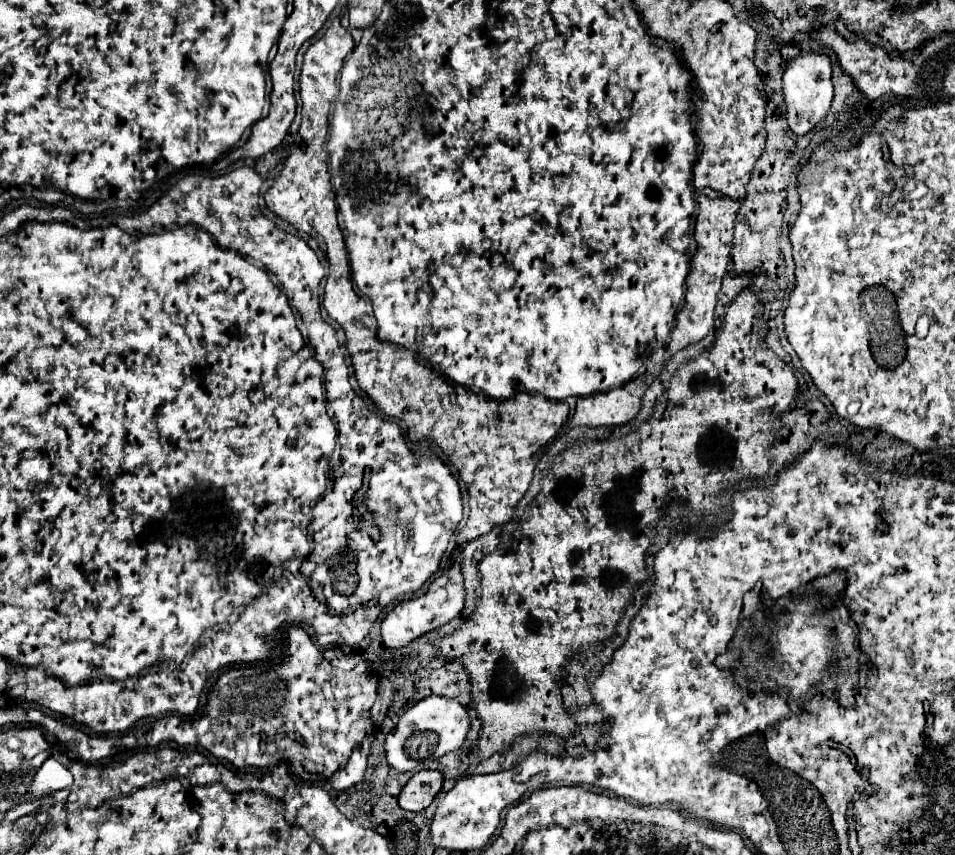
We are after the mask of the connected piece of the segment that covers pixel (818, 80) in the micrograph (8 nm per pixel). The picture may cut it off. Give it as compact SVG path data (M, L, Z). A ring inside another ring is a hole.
M804 53L796 57L794 61L788 63L784 77L782 77L782 87L784 87L784 103L786 103L786 121L788 127L796 135L806 135L812 131L828 113L830 103L832 103L832 67L830 59L822 53Z

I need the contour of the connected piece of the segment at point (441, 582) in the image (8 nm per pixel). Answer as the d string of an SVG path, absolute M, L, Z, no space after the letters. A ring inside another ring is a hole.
M448 569L438 579L434 579L430 583L428 591L422 597L396 605L382 619L382 625L380 625L382 645L388 647L388 649L400 649L400 647L408 645L410 641L418 639L420 635L424 635L424 633L428 633L432 629L438 629L438 627L446 625L448 621L452 621L454 617L458 617L462 607L464 607L464 587L462 587L460 569Z

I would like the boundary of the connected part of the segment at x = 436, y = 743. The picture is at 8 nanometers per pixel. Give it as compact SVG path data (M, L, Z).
M430 695L422 701L418 701L414 707L410 707L400 717L394 731L386 735L384 749L386 749L388 765L392 769L396 769L398 773L412 771L418 767L420 761L438 759L444 753L460 749L460 745L466 739L468 729L470 729L468 711L458 701L450 701L440 695Z

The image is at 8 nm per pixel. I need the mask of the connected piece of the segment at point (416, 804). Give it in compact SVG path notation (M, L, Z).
M418 771L402 789L398 797L398 805L406 811L422 811L426 809L434 795L442 787L442 773L440 771Z

